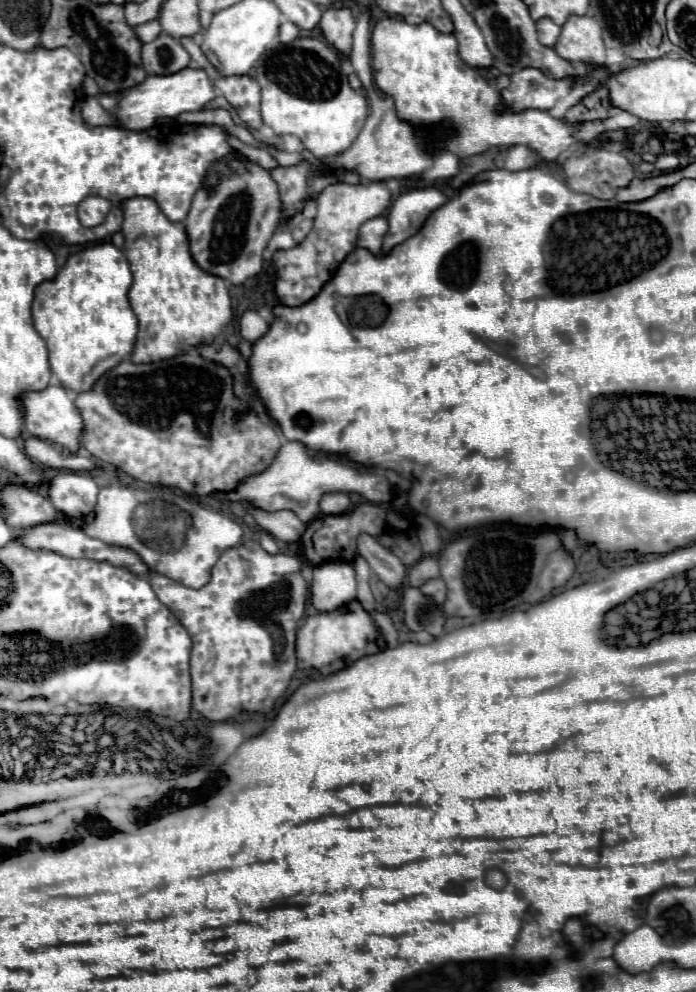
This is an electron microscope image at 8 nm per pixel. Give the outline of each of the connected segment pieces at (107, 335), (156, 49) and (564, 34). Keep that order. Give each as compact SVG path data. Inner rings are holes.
M103 243L73 255L53 281L35 289L33 325L47 343L51 371L63 389L75 395L91 391L99 377L131 357L139 323L127 299L129 287L131 269L123 251Z
M163 33L155 41L143 45L141 59L147 75L173 75L191 65L191 57L181 41Z
M573 15L561 29L555 51L567 59L583 63L585 67L605 65L605 45L599 23L593 17Z

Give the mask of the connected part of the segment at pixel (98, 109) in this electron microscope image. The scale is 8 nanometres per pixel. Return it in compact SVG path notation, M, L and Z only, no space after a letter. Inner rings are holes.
M87 97L83 107L81 107L81 117L89 123L89 125L113 125L113 117L109 111L105 111L97 97Z

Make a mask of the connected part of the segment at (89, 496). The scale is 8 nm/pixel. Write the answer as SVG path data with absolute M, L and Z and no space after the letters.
M69 473L69 475L57 475L49 483L49 497L51 497L53 505L59 511L65 511L69 517L83 517L83 515L87 515L87 513L93 511L93 507L97 503L99 489L101 487L93 481L91 475L87 475L87 473Z

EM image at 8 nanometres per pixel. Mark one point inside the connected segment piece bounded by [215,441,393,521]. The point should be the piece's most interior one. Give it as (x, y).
(295, 481)

